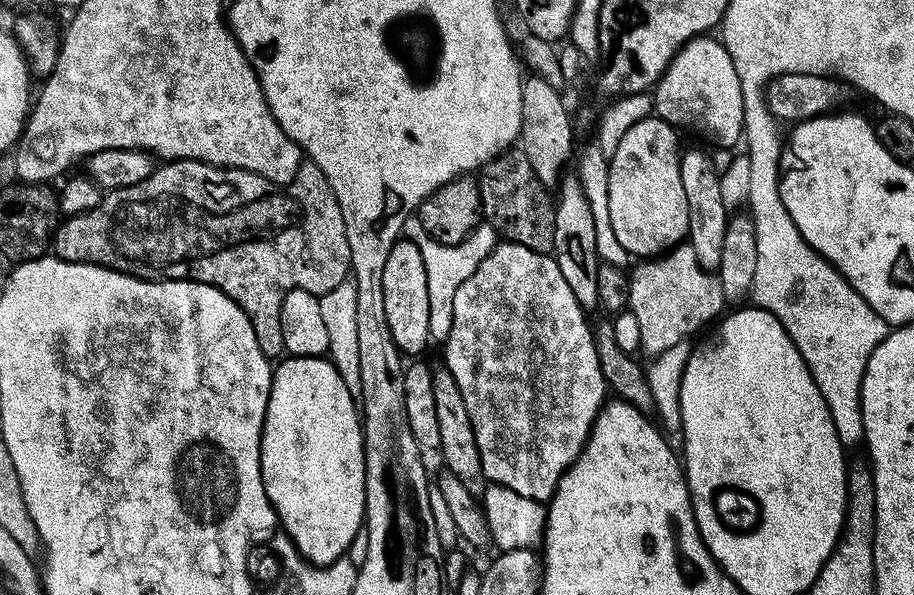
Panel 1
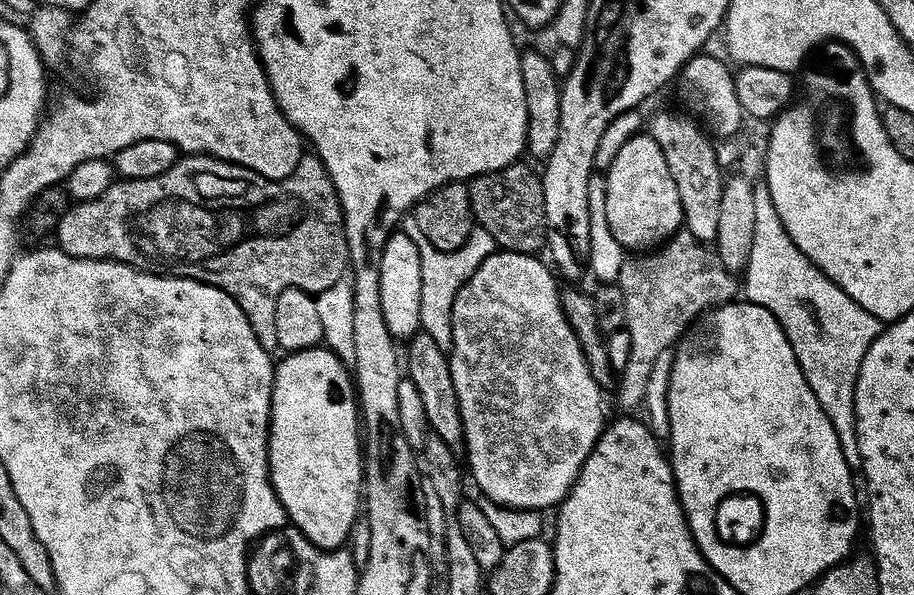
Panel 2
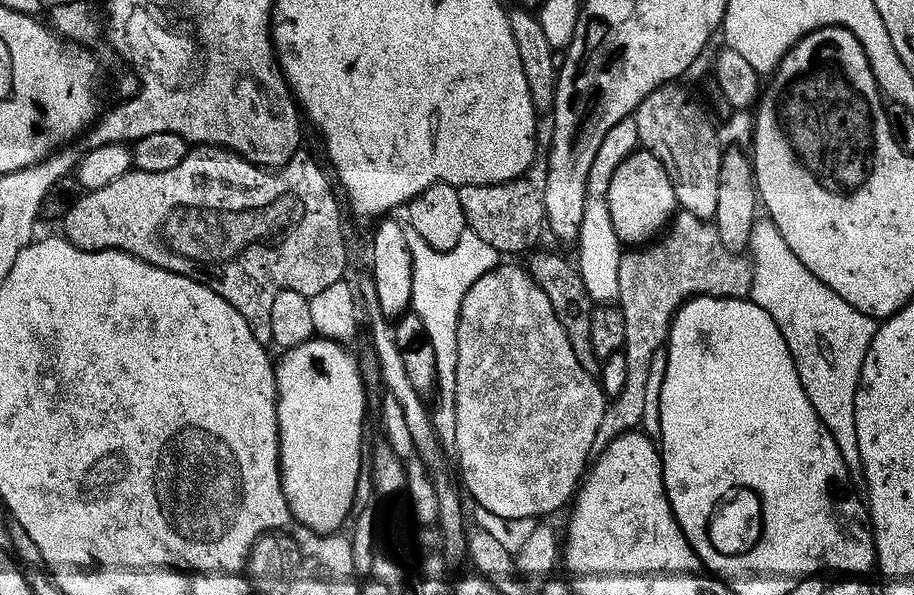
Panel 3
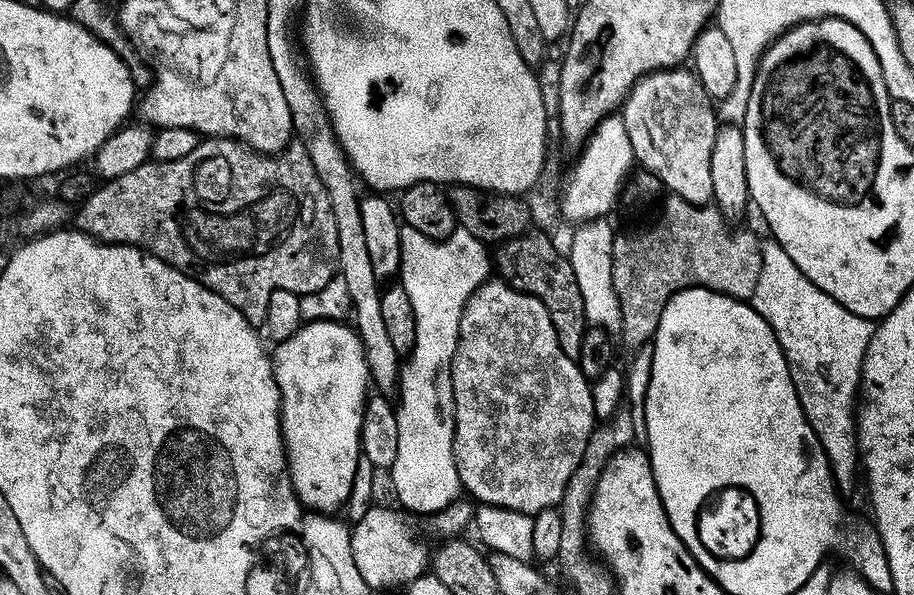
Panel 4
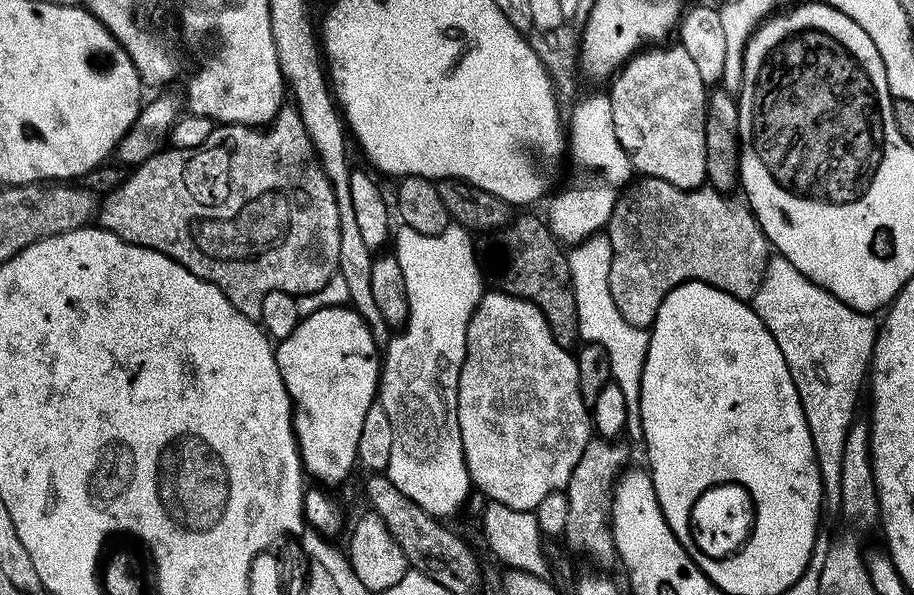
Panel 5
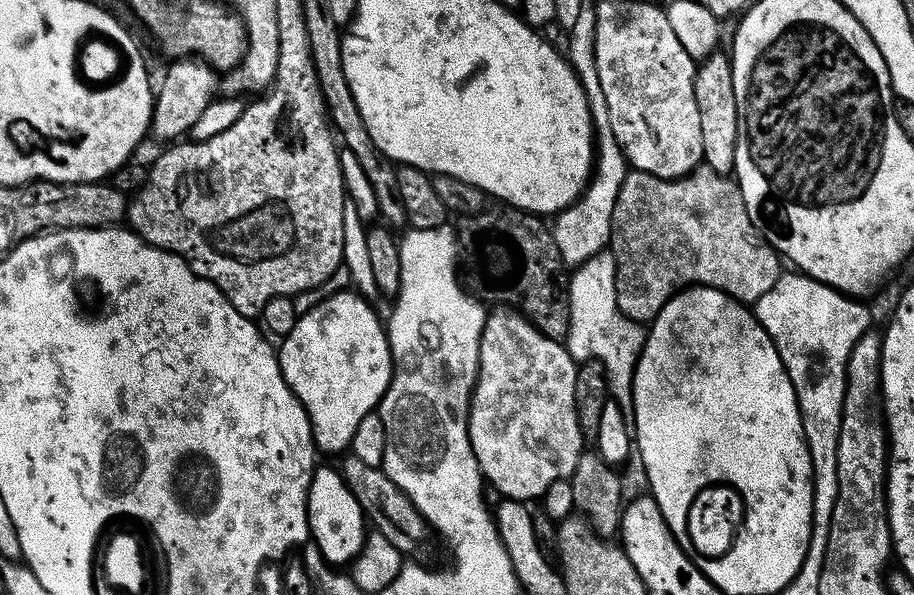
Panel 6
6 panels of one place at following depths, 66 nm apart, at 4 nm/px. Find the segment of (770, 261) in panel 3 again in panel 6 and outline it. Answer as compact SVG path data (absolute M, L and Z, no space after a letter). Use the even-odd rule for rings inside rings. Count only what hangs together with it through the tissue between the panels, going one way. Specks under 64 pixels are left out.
M784 270L778 282L774 282L774 286L770 286L770 290L756 300L754 315L766 334L770 334L794 386L802 430L812 459L812 527L820 540L826 540L830 534L830 518L834 514L836 499L840 497L838 438L847 390L848 359L858 338L865 336L873 327L872 312L864 302L837 292L813 276L803 275L796 270Z

